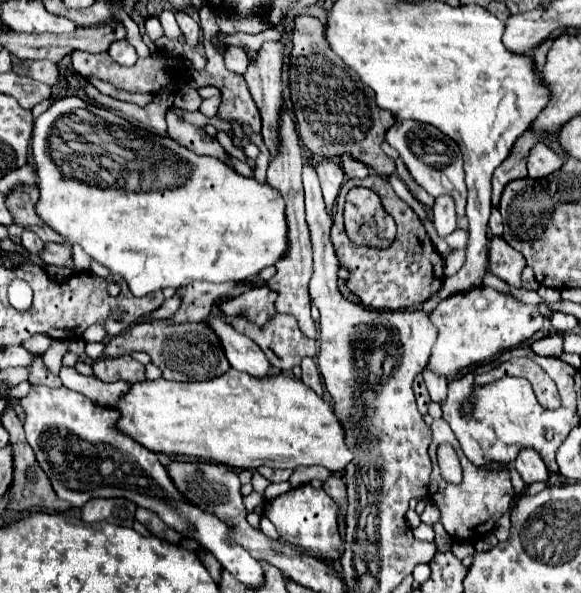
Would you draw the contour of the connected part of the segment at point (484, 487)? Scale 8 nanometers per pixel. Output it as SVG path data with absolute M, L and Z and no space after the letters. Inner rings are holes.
M435 419L431 423L432 442L429 446L428 452L432 459L432 473L430 475L429 483L429 499L441 509L441 523L445 527L445 531L457 539L457 541L477 541L481 535L493 531L495 523L499 521L499 517L509 509L509 501L515 496L513 489L510 471L508 468L499 467L497 469L489 468L487 464L483 467L475 467L463 453L461 447L457 445L457 439L451 437L451 429L443 419ZM441 443L451 443L461 467L463 467L463 481L459 485L447 483L437 467L436 453L438 445Z

